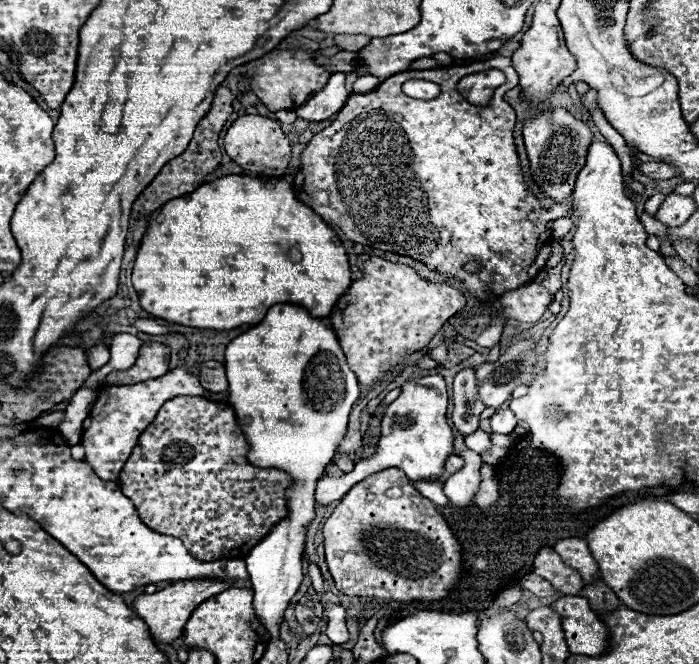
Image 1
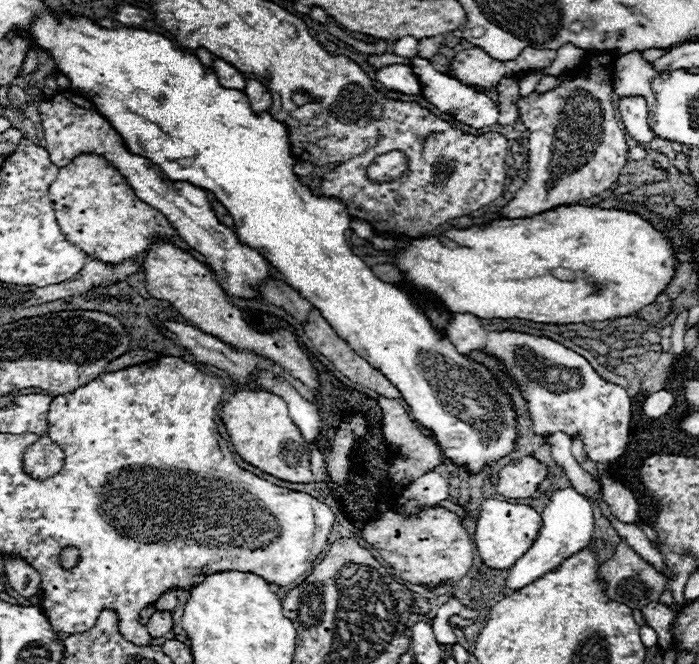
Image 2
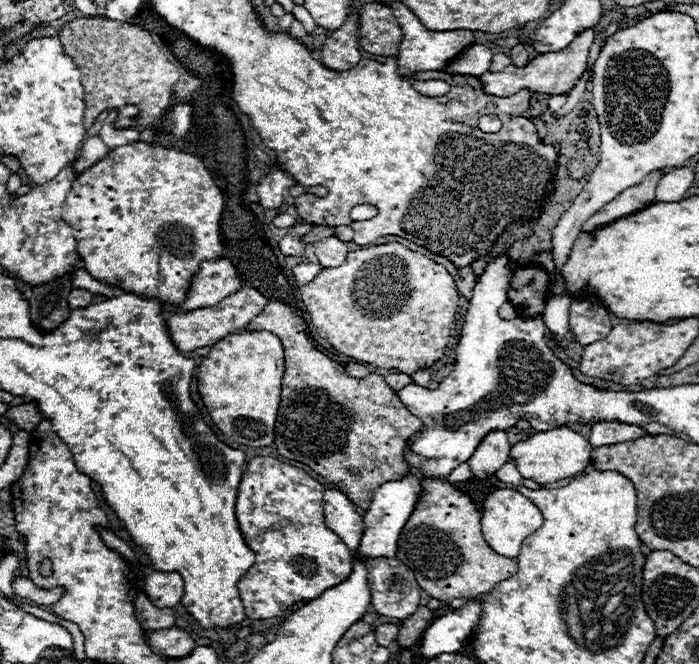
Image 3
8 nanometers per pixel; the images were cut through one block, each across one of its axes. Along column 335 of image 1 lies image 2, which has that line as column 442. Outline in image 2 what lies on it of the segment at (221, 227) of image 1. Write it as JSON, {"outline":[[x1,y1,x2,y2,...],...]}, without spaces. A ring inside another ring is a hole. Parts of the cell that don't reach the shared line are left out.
{"outline":[[558,206,554,210,530,216,530,218,502,218,502,220,492,220,480,226,470,226,470,228,450,228,438,236,420,236,420,238,394,238,394,236,380,236,376,234,372,240,372,246,378,252,386,252,386,250,394,250,394,266,404,274,404,280,408,284,412,284,412,288,420,290,420,292,428,292,434,300,438,300,444,308,448,308,452,314,474,314,478,318,522,318,522,320,532,320,532,322,542,322,542,324,586,324,586,322,600,322,600,320,610,320,610,318,628,318,634,316,638,310,642,310,644,306,652,304,656,300,656,296,666,290,666,286,670,284,670,280,674,278,674,270,678,260,674,258,674,246,672,242,658,232,648,220,640,218,634,212,626,212,626,210,602,210,596,206],[552,268,568,268,576,274,576,280,564,282,552,274,548,274]]}

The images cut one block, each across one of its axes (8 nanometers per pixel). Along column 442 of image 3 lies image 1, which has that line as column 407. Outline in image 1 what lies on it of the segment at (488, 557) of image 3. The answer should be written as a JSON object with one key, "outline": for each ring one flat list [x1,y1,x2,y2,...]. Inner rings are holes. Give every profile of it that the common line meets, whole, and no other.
{"outline":[[398,468,376,472,358,482,334,508,322,528,326,564,336,588,346,596,370,596,378,600,440,600,460,586,462,546,448,528,436,506,412,486,408,476]]}

